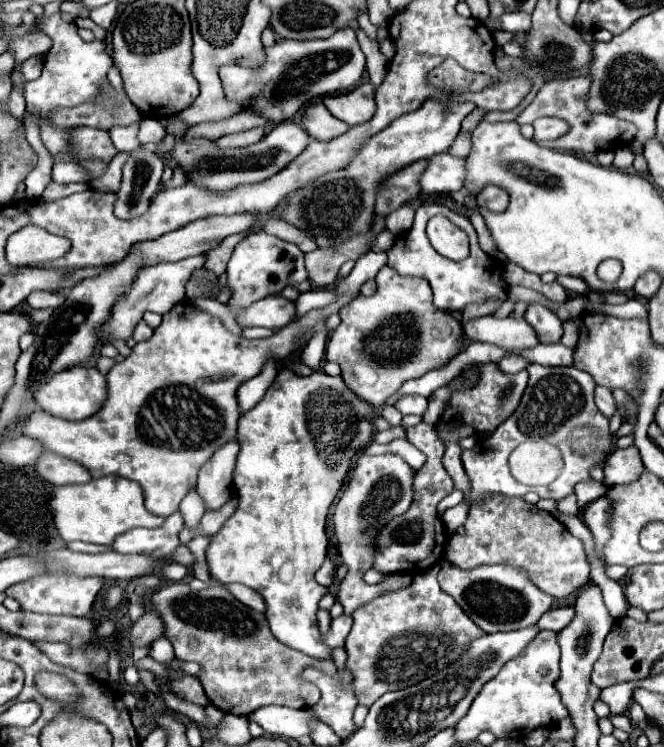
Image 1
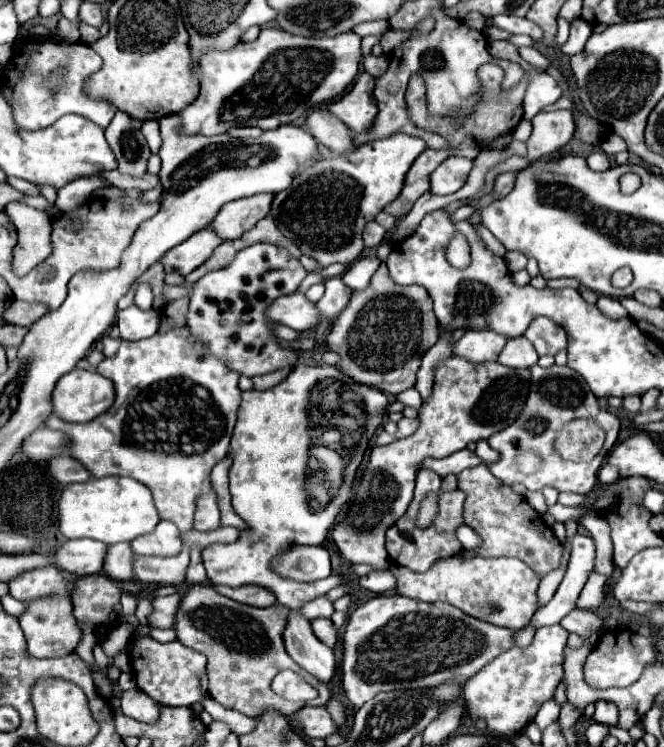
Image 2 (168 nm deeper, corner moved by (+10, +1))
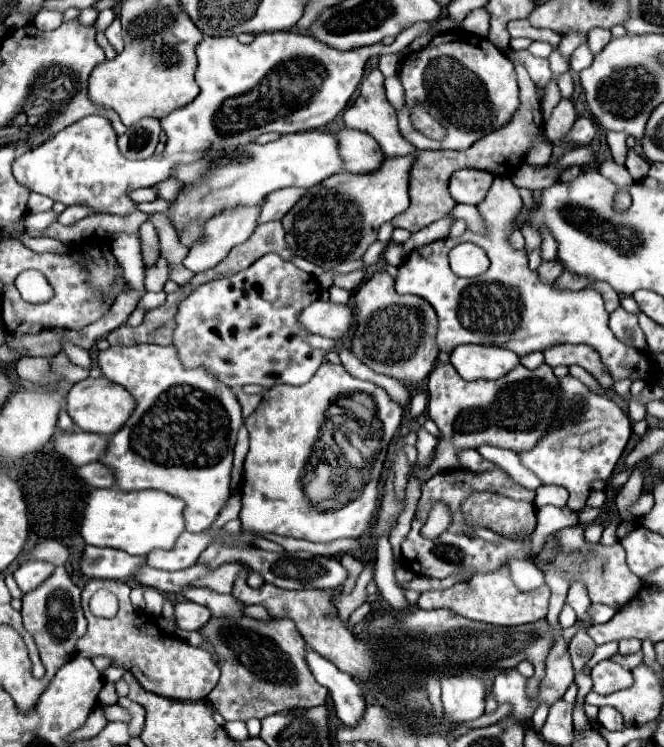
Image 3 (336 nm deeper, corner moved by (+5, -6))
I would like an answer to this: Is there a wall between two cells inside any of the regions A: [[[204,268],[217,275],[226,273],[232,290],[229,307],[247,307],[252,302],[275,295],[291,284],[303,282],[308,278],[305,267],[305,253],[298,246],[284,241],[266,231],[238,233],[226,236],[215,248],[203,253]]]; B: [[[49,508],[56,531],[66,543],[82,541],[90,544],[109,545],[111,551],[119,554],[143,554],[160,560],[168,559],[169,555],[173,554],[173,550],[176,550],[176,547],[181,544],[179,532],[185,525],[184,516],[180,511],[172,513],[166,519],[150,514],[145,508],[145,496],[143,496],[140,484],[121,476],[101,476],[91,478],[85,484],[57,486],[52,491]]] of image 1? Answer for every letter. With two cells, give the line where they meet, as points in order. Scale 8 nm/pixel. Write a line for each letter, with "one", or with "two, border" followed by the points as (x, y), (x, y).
A: two, border (246, 234), (233, 247), (226, 264), (226, 272)
B: two, border (165, 519), (159, 527), (137, 526), (128, 529), (120, 533), (109, 545)

